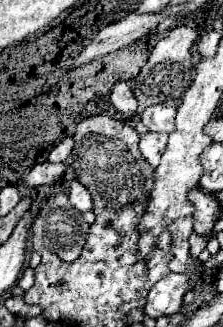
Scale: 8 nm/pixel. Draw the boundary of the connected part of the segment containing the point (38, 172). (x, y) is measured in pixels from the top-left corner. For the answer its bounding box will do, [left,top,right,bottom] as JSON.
[20,162,66,188]

